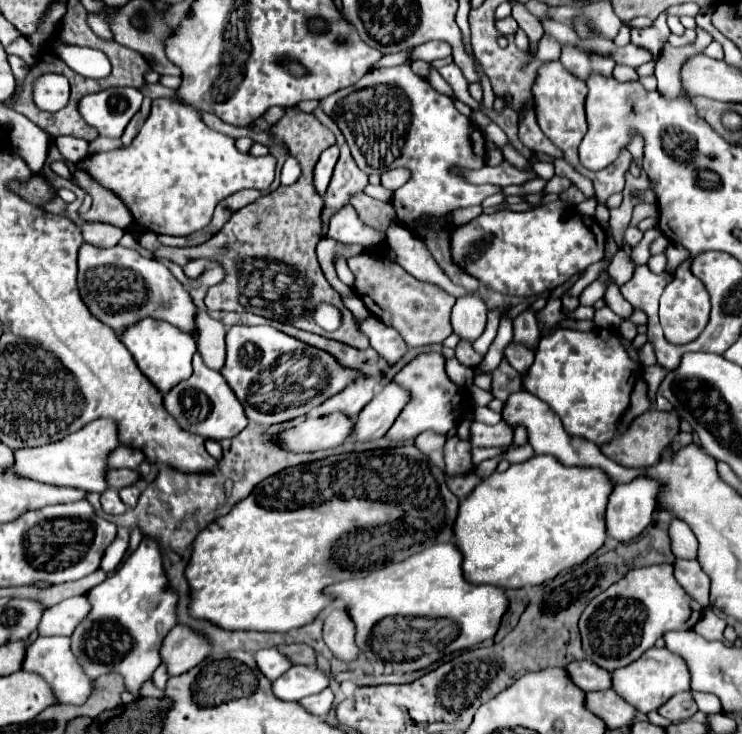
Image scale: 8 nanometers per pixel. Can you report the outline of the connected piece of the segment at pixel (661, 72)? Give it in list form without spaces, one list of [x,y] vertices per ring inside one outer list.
[[[696,27],[696,40],[685,47],[672,47],[666,45],[660,59],[656,61],[656,79],[658,79],[658,91],[666,99],[676,99],[676,93],[680,93],[680,79],[678,71],[686,57],[704,52],[704,47],[712,41],[712,35],[700,27]]]

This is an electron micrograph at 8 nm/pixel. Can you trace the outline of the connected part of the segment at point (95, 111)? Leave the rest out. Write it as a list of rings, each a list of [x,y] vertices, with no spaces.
[[[114,87],[114,89],[102,89],[100,93],[88,93],[78,101],[78,111],[82,119],[98,129],[100,137],[120,137],[132,115],[140,109],[142,93],[134,87]]]

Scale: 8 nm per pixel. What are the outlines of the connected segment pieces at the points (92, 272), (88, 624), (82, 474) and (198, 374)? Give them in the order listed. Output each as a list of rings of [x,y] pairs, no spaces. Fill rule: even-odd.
[[[84,243],[78,253],[78,289],[90,313],[104,325],[112,327],[118,335],[122,335],[126,327],[138,323],[144,317],[168,321],[184,333],[198,335],[198,309],[190,293],[162,263],[146,259],[134,249],[126,249],[120,245],[102,249]]]
[[[142,539],[138,549],[126,559],[122,569],[92,587],[86,597],[92,605],[84,621],[74,629],[72,653],[76,655],[84,673],[92,679],[108,673],[116,673],[124,679],[124,687],[134,697],[140,695],[140,687],[150,679],[160,665],[160,641],[176,625],[176,593],[166,589],[164,569],[160,565],[160,549],[152,541]]]
[[[96,419],[82,427],[80,431],[64,437],[62,441],[34,447],[34,449],[16,449],[14,451],[14,463],[6,469],[8,473],[14,473],[16,477],[32,479],[44,485],[54,487],[72,487],[82,491],[106,491],[104,483],[104,471],[106,471],[106,453],[118,447],[116,441],[116,425],[108,419]]]
[[[194,355],[192,365],[194,365],[192,377],[186,381],[180,381],[180,385],[176,385],[172,391],[166,393],[166,397],[164,397],[166,411],[178,421],[178,425],[184,431],[200,435],[202,439],[222,441],[222,439],[230,439],[230,437],[238,435],[248,425],[248,419],[244,417],[240,401],[230,391],[224,377],[218,371],[208,369],[202,363],[200,355]]]

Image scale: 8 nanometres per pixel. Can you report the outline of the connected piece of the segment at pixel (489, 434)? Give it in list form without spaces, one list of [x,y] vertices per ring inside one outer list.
[[[474,421],[472,425],[472,445],[474,447],[506,447],[514,439],[514,429],[506,421],[500,421],[496,425],[484,425]]]

